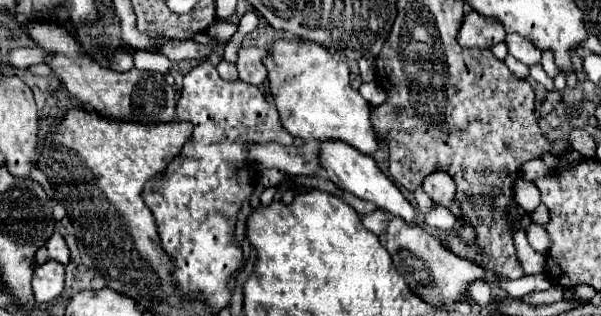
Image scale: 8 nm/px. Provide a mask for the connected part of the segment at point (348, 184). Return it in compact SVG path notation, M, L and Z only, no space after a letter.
M327 141L327 143L321 143L321 165L327 171L329 179L339 189L349 191L363 201L375 203L379 209L385 209L393 217L405 219L405 223L409 223L409 225L417 225L417 215L419 215L417 209L403 197L403 193L397 189L397 185L391 179L387 179L387 175L377 167L377 163L371 155L365 155L341 141L335 141L335 143Z

